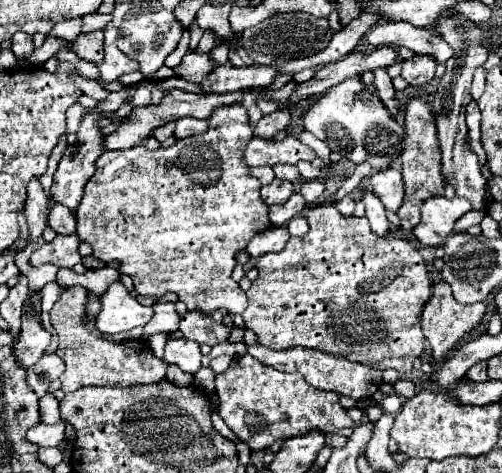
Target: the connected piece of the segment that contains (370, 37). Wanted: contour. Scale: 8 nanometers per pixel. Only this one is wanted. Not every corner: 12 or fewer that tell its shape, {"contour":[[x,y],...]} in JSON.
{"contour":[[384,21],[364,35],[374,47],[412,49],[446,63],[450,45],[434,31]]}

